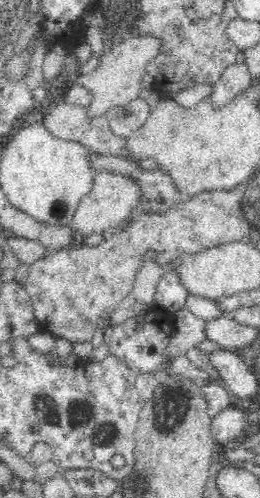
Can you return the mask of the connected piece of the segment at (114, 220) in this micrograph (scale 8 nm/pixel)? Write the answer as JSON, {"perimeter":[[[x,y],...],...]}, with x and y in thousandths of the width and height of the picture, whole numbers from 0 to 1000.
{"perimeter":[[[358,337],[358,382],[342,394],[312,402],[296,418],[258,418],[288,422],[273,450],[250,450],[273,458],[273,464],[308,468],[319,476],[354,470],[392,470],[408,460],[435,456],[435,468],[446,468],[500,440],[504,422],[538,412],[550,382],[504,353],[450,349],[427,341]]]}

